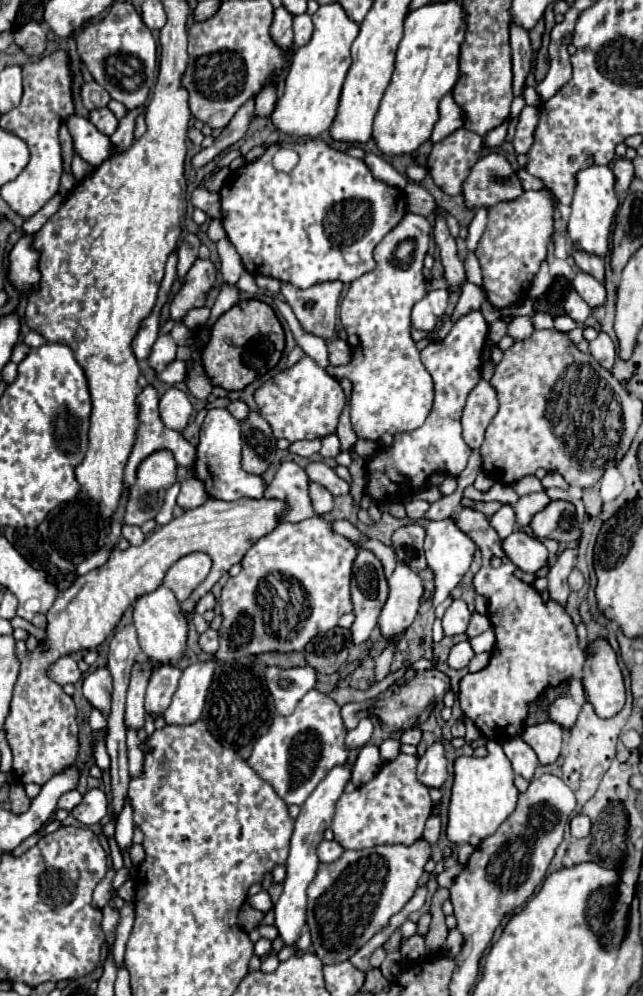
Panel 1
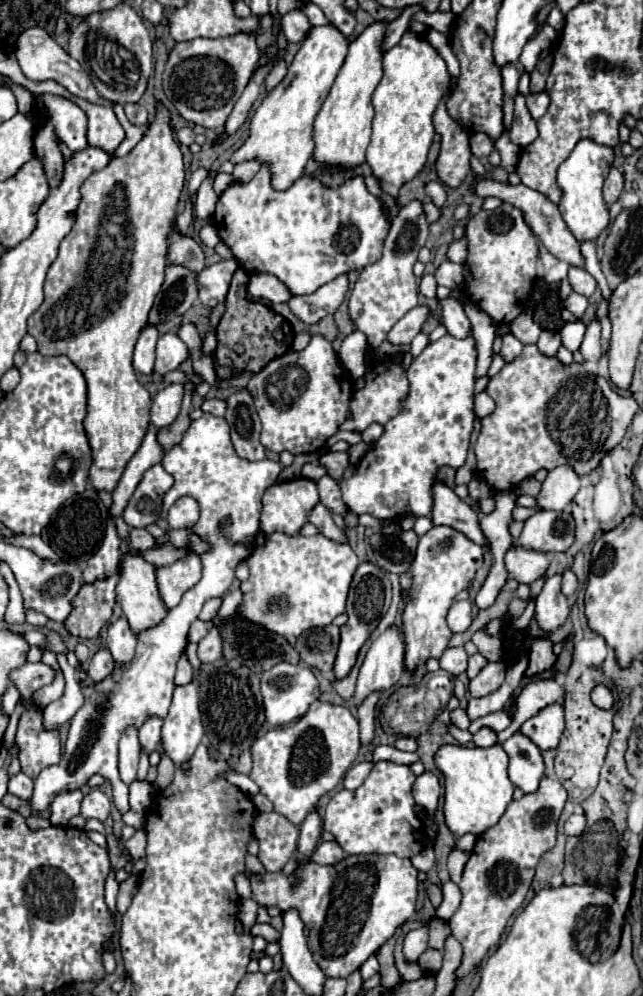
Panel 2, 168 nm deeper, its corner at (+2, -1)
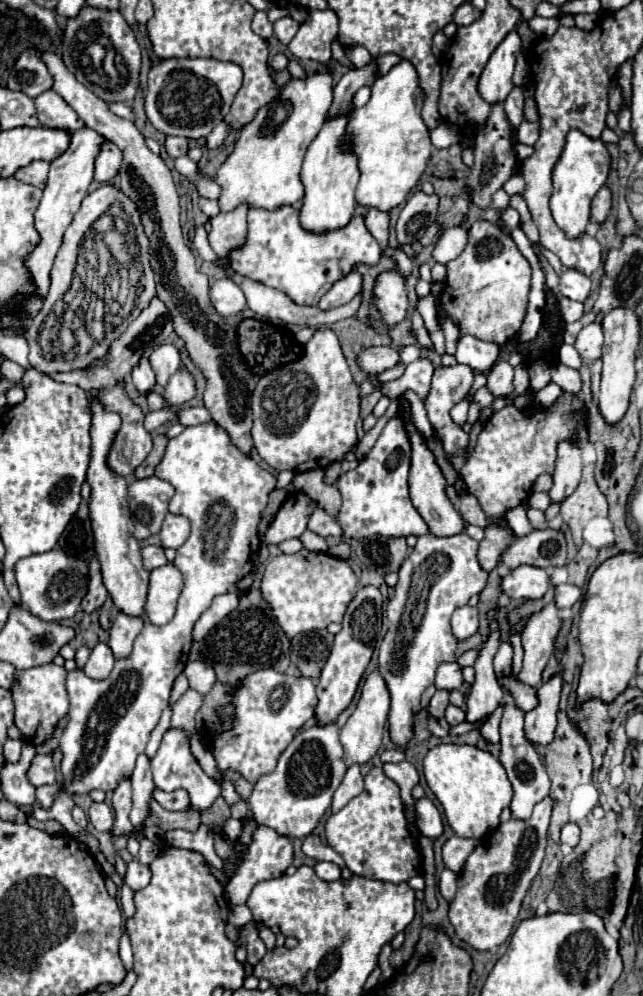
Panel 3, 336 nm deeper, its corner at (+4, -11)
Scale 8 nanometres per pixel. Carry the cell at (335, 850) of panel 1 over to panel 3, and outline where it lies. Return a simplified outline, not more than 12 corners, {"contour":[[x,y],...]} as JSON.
{"contour":[[318,862],[316,874],[326,882],[340,878],[340,868],[332,862]]}

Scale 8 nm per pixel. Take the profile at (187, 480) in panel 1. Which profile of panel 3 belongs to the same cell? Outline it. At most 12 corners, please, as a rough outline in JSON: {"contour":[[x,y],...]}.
{"contour":[[168,514],[160,540],[162,548],[180,548],[190,536],[184,516]]}

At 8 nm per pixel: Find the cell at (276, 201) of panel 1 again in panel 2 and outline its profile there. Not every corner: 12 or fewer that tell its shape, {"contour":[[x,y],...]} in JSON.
{"contour":[[268,164],[214,224],[248,274],[296,296],[378,262],[390,228],[362,176]]}

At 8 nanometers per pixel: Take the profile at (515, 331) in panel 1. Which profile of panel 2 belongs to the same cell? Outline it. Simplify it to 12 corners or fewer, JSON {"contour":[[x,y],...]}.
{"contour":[[512,332],[502,336],[502,350],[506,362],[520,354],[522,344]]}

